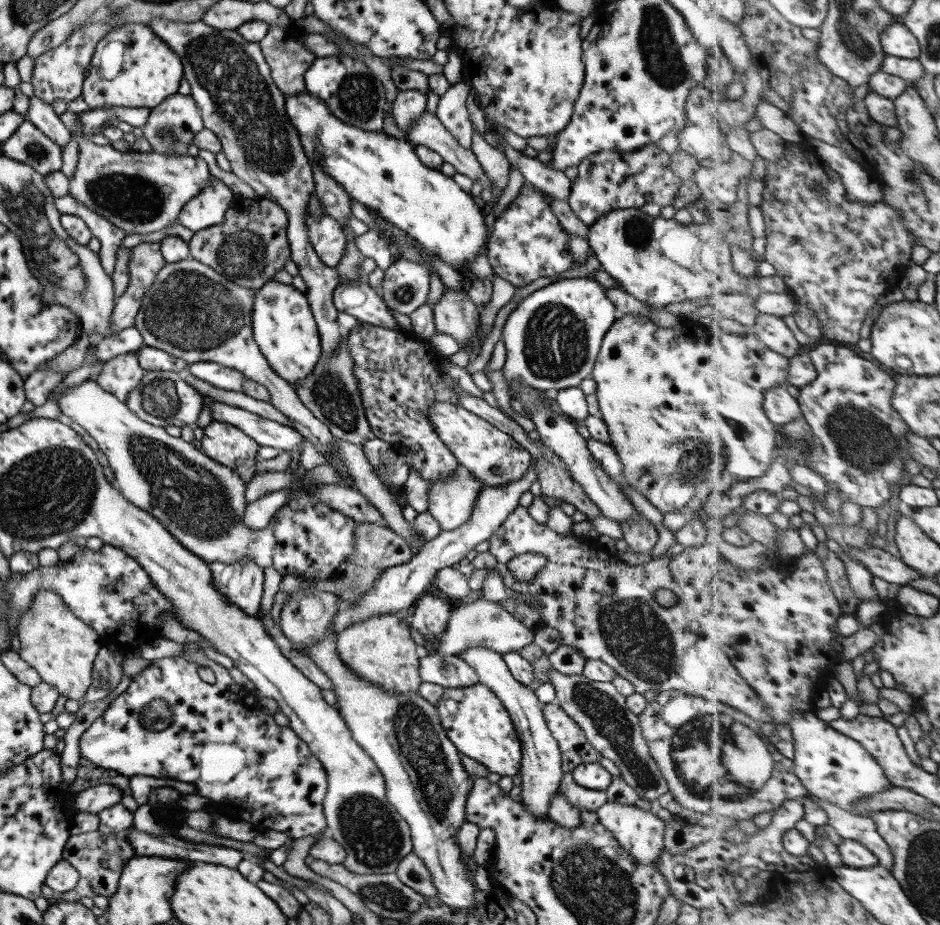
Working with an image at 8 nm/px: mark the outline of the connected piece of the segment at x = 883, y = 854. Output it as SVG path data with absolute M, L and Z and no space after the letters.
M810 791L809 797L821 804L829 815L829 823L837 833L844 839L854 839L863 842L870 850L873 850L881 859L881 864L892 869L896 865L896 858L892 852L891 844L878 831L875 820L872 817L857 815L851 811L844 810L828 800L822 800Z

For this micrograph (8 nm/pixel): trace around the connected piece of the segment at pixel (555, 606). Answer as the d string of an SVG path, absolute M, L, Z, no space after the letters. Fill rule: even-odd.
M518 505L516 510L512 510L510 514L508 514L508 518L502 522L502 526L498 528L498 530L494 531L494 534L488 538L490 553L492 553L497 558L497 565L495 569L498 570L504 584L514 590L514 592L518 592L518 594L528 594L530 598L534 596L534 600L538 602L538 605L534 607L534 612L540 616L539 622L537 624L542 624L542 627L548 626L548 622L550 622L550 626L552 628L556 628L558 630L558 634L560 634L561 644L564 646L576 646L576 650L584 656L585 659L588 660L601 660L611 666L614 671L616 671L617 675L624 677L626 680L629 680L632 685L634 685L634 689L636 693L644 695L647 691L654 691L656 694L668 692L672 689L681 691L683 693L684 699L694 706L694 702L696 700L702 700L702 698L706 698L706 700L714 700L714 702L726 702L726 704L730 704L734 706L734 708L738 710L742 710L746 714L750 714L752 718L762 722L775 722L775 724L779 724L775 719L771 718L771 715L767 714L767 707L763 704L763 700L759 698L758 691L755 690L754 687L751 686L750 683L747 682L738 670L738 667L735 665L734 660L730 658L730 655L727 653L725 644L720 642L719 644L715 644L710 642L710 640L703 638L701 633L695 630L694 625L690 622L687 617L686 611L684 608L680 608L684 603L683 598L680 596L680 585L676 582L676 574L672 574L672 564L668 564L670 562L670 558L666 558L665 556L658 557L657 559L653 559L647 563L639 564L636 566L628 566L622 562L616 562L614 560L614 556L610 556L609 552L601 548L597 544L588 544L583 542L578 536L574 534L574 531L570 529L570 531L566 533L560 534L559 531L552 530L547 523L539 523L536 522L530 516L526 507L522 507ZM524 553L540 553L542 556L546 557L546 566L542 566L542 570L536 574L536 578L534 578L533 582L520 582L520 580L516 581L514 578L514 572L512 570L508 570L507 560L514 558L520 554ZM658 588L668 588L668 590L673 591L676 596L678 596L678 603L674 606L662 607L656 600L654 599L654 592Z

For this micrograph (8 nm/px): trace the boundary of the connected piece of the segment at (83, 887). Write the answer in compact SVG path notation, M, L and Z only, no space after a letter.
M129 828L119 834L104 835L100 831L90 831L76 836L70 835L63 850L63 858L78 869L79 881L74 889L65 895L66 901L76 902L84 896L94 898L96 895L110 898L116 892L124 865L130 858L137 856L132 843L126 837L128 831Z

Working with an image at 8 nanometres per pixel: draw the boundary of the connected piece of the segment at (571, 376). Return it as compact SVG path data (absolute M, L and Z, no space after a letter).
M590 276L585 278L562 279L537 289L517 304L516 308L509 314L504 325L504 332L501 337L504 339L504 344L506 345L506 361L504 367L501 369L504 380L506 380L508 384L513 381L524 382L524 384L540 391L557 392L562 389L567 389L568 387L580 387L580 382L582 382L582 380L593 371L594 363L596 362L598 353L601 350L602 340L608 333L608 330L611 329L612 324L616 322L617 318L615 314L616 307L612 304L612 301L608 299L607 289Z

